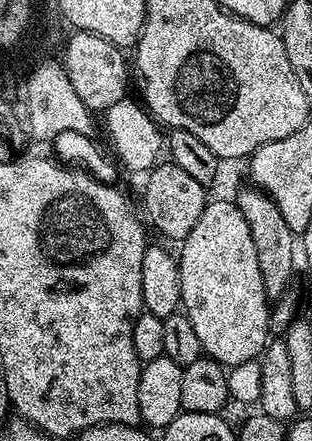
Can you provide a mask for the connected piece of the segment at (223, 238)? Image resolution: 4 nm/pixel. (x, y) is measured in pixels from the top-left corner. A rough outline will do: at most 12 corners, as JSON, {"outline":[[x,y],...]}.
{"outline":[[208,202],[177,259],[204,353],[269,343],[269,301],[238,203]]}

